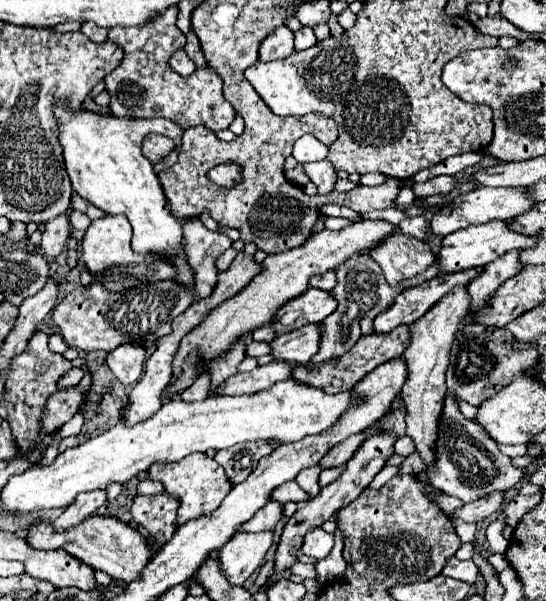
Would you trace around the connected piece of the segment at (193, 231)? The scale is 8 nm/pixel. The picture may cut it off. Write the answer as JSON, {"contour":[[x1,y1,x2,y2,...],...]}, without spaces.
{"contour":[[199,219,183,221,183,239,187,263,191,265,195,277,193,291,199,299,209,297,219,273,215,267,215,259,231,247,231,239,227,235,219,235,205,229]]}

